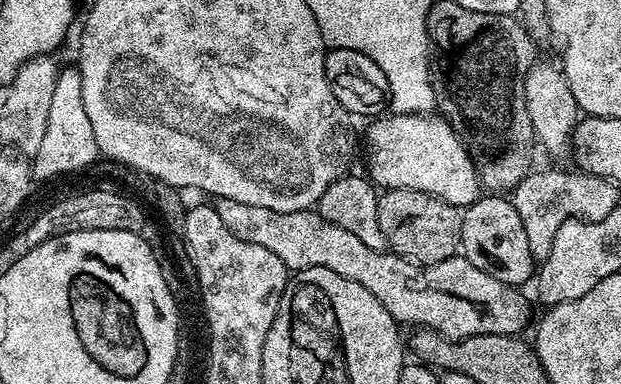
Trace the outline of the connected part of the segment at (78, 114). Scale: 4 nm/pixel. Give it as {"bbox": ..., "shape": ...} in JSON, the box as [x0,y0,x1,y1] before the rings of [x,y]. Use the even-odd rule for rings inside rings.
{"bbox":[33,67,100,181],"shape":[[[64,67],[53,86],[53,103],[49,106],[49,123],[45,125],[45,139],[41,142],[41,150],[33,158],[33,176],[36,181],[51,180],[54,176],[67,176],[70,172],[79,172],[94,162],[100,155],[97,138],[93,138],[93,122],[89,122],[89,114],[85,114],[85,98],[81,94],[81,74],[78,67]]]}

